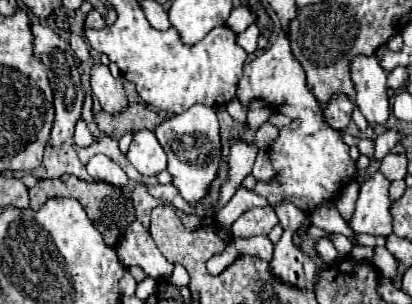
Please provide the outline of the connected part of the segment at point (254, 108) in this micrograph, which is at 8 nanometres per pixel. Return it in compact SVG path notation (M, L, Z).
M252 100L248 104L248 118L246 118L246 122L248 122L250 128L258 130L272 116L272 112L274 110L270 108L268 102L264 102L264 100Z

